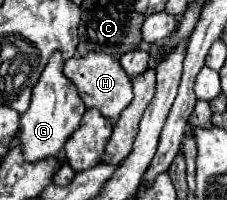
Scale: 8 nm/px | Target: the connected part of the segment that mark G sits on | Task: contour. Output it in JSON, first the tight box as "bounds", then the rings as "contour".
{"bounds":[18,53,86,163],"contour":[[[54,53],[50,57],[46,69],[42,71],[38,83],[32,89],[32,101],[30,101],[28,111],[20,115],[18,143],[24,153],[24,161],[28,161],[28,163],[56,157],[62,151],[68,137],[78,129],[80,119],[86,111],[74,83],[64,77],[62,67],[64,67],[64,61],[62,61],[60,53]]]}

